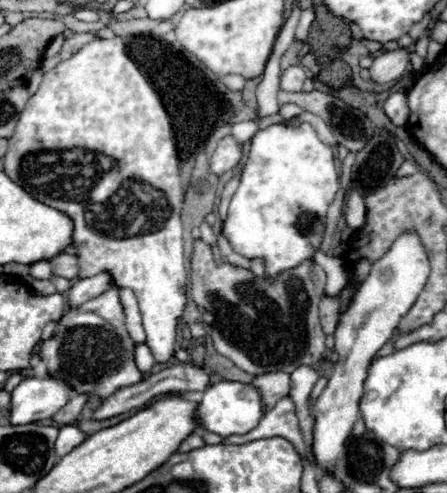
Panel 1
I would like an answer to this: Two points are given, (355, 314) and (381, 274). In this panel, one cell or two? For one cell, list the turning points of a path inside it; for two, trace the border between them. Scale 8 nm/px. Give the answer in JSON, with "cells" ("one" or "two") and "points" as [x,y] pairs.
{"cells":"one","points":[[369,293]]}

